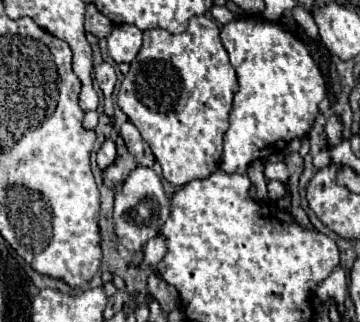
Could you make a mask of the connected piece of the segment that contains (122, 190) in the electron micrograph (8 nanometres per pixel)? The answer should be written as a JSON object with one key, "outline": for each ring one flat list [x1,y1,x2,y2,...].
{"outline":[[138,166,136,170,132,170,130,176,116,188,116,198,114,198,112,218,114,218,114,234,118,246,126,250,142,250,146,242,158,234,170,210,172,202,166,196,162,180,156,176,156,172,146,166]]}

